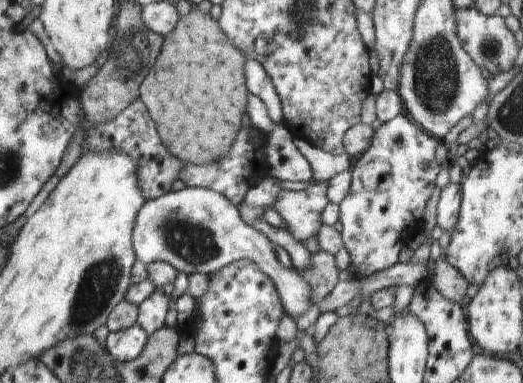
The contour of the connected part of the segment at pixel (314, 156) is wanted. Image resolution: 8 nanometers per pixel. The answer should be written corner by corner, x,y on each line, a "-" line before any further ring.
294,136
292,141
311,165
315,181
328,181
351,166
351,157
345,150
341,154
334,155
313,146
299,136

